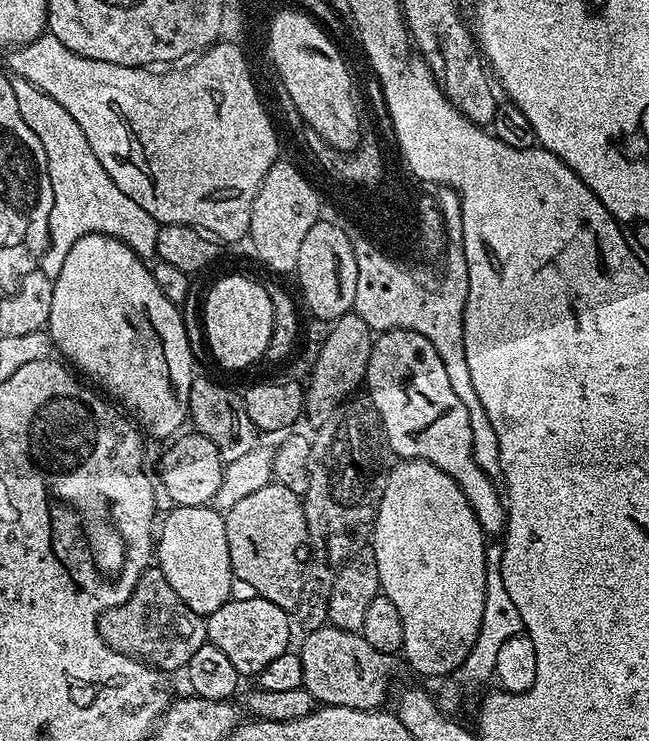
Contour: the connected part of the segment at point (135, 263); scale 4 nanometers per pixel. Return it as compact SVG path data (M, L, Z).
M86 234L82 238L78 238L78 242L74 242L74 246L70 246L70 254L66 254L66 262L62 262L62 270L54 278L54 302L50 302L50 318L48 319L46 331L52 336L55 351L57 353L61 352L59 355L81 377L89 376L89 378L84 378L91 381L101 393L111 397L125 413L135 417L139 427L147 435L149 432L152 436L168 436L167 438L172 438L185 427L183 424L186 424L189 419L188 395L194 379L194 371L192 372L192 344L188 341L188 328L184 325L180 312L181 309L174 302L170 302L170 298L166 298L166 294L162 294L162 290L158 287L158 282L154 282L151 267L145 261L140 260L138 254L134 254L134 250L130 250L130 246L126 246L118 238L107 236L106 234Z

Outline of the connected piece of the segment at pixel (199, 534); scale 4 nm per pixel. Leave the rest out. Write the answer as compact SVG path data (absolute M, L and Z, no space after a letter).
M176 506L158 528L154 560L174 586L174 594L199 616L207 617L227 600L233 599L234 577L230 566L230 546L226 546L224 517L212 506Z

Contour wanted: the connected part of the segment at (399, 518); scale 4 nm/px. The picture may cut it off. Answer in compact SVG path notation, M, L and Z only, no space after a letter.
M400 460L391 465L386 482L386 490L382 494L382 502L378 506L376 525L372 528L370 547L374 554L374 562L378 562L378 578L380 579L380 591L390 602L394 602L398 614L402 617L402 638L404 646L402 656L408 659L409 666L422 676L451 675L456 669L463 666L464 660L470 654L475 639L478 638L479 627L482 626L483 606L486 601L486 534L462 490L438 466L434 466L425 460Z

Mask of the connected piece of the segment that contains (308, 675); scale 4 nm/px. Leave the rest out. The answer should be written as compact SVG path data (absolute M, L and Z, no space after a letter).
M331 626L316 628L303 638L305 640L298 645L302 658L303 688L310 693L317 705L333 704L358 710L376 710L381 707L380 691L387 686L388 679L391 678L392 671L396 668L397 657L395 655L374 650L374 646L370 646L370 642L366 642L366 638L360 632L351 632Z

